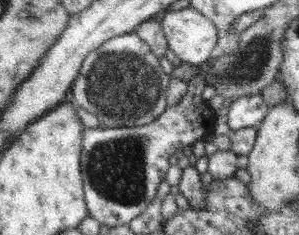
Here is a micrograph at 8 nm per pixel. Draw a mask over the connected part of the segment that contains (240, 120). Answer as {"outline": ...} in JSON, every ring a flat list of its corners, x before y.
{"outline":[[261,94,238,97,227,108,228,127,231,131,248,127,257,130,268,109,269,106]]}

